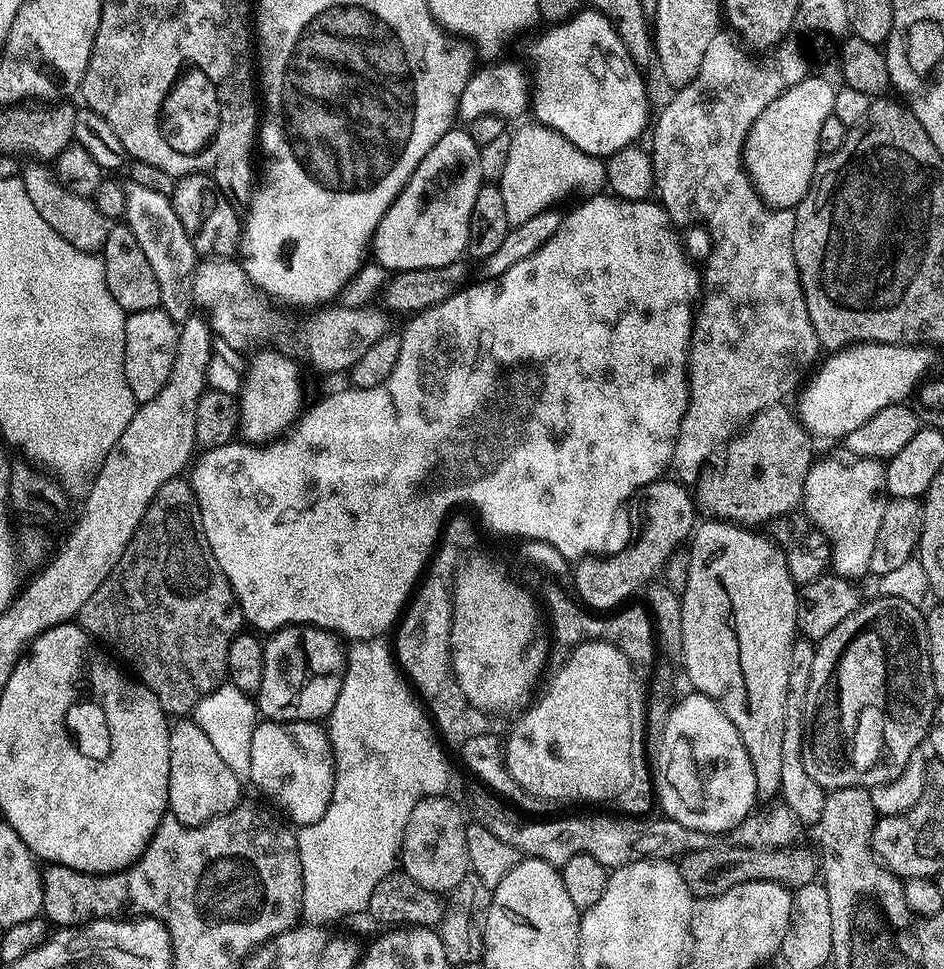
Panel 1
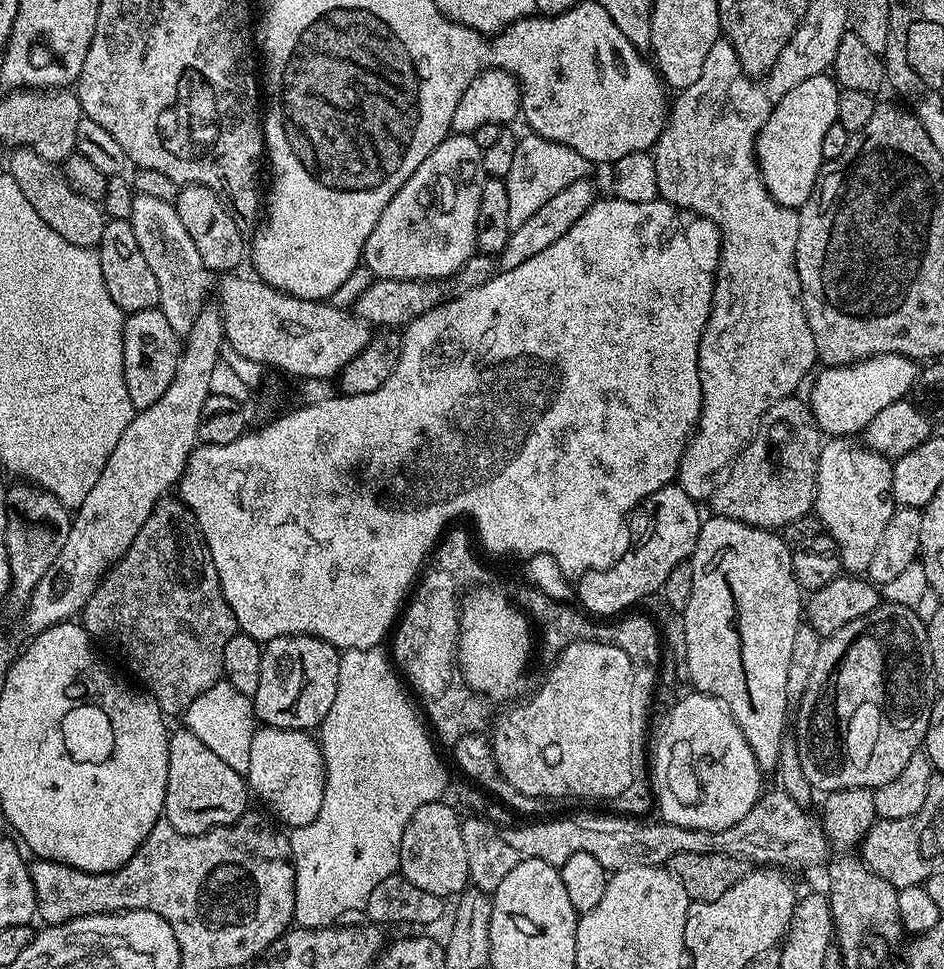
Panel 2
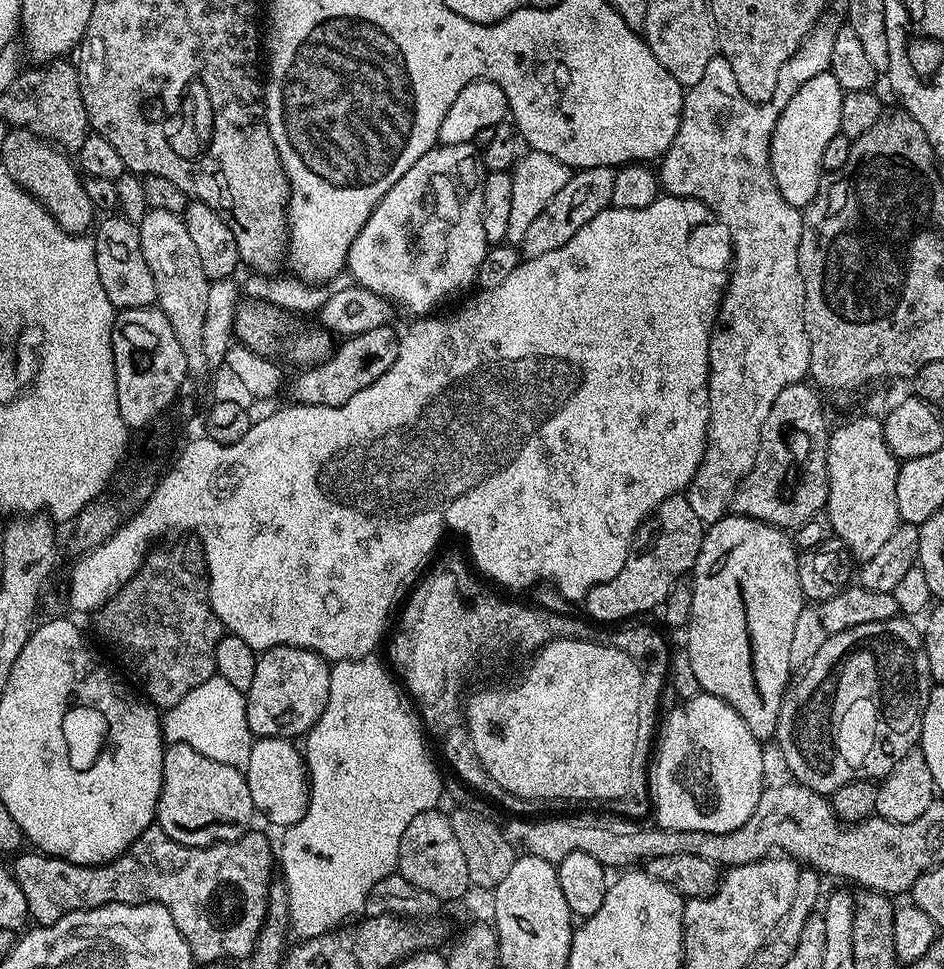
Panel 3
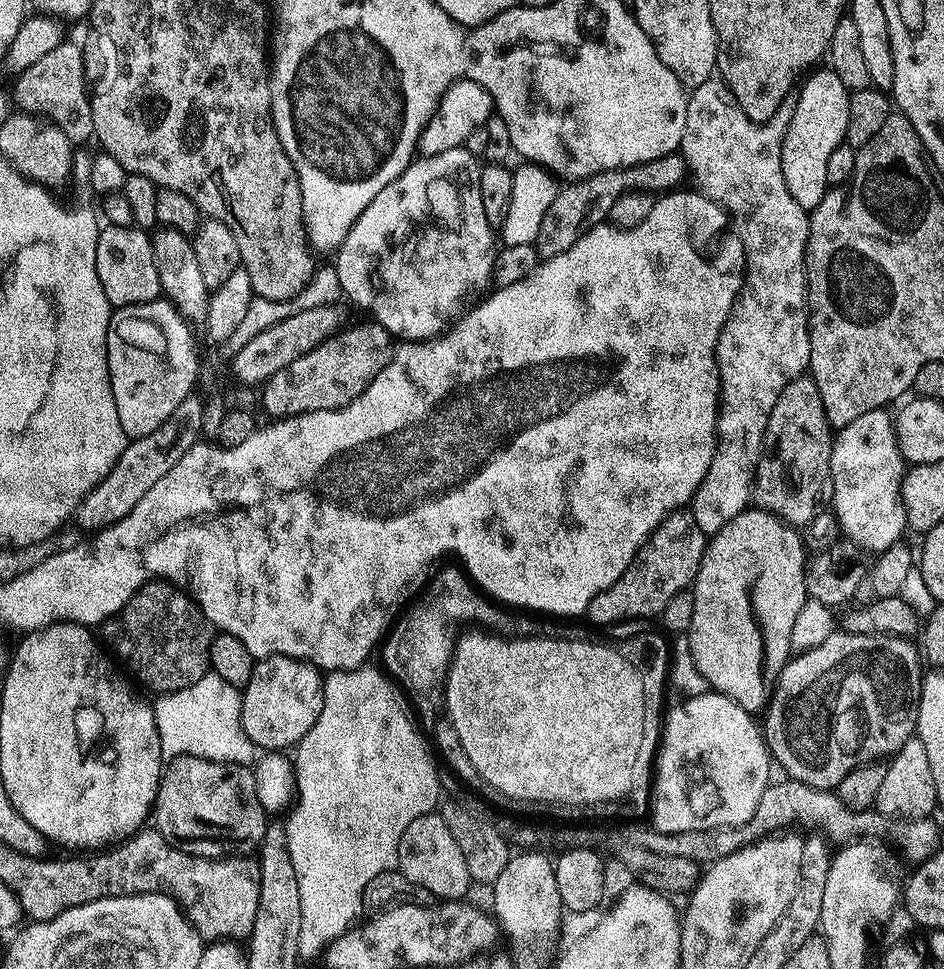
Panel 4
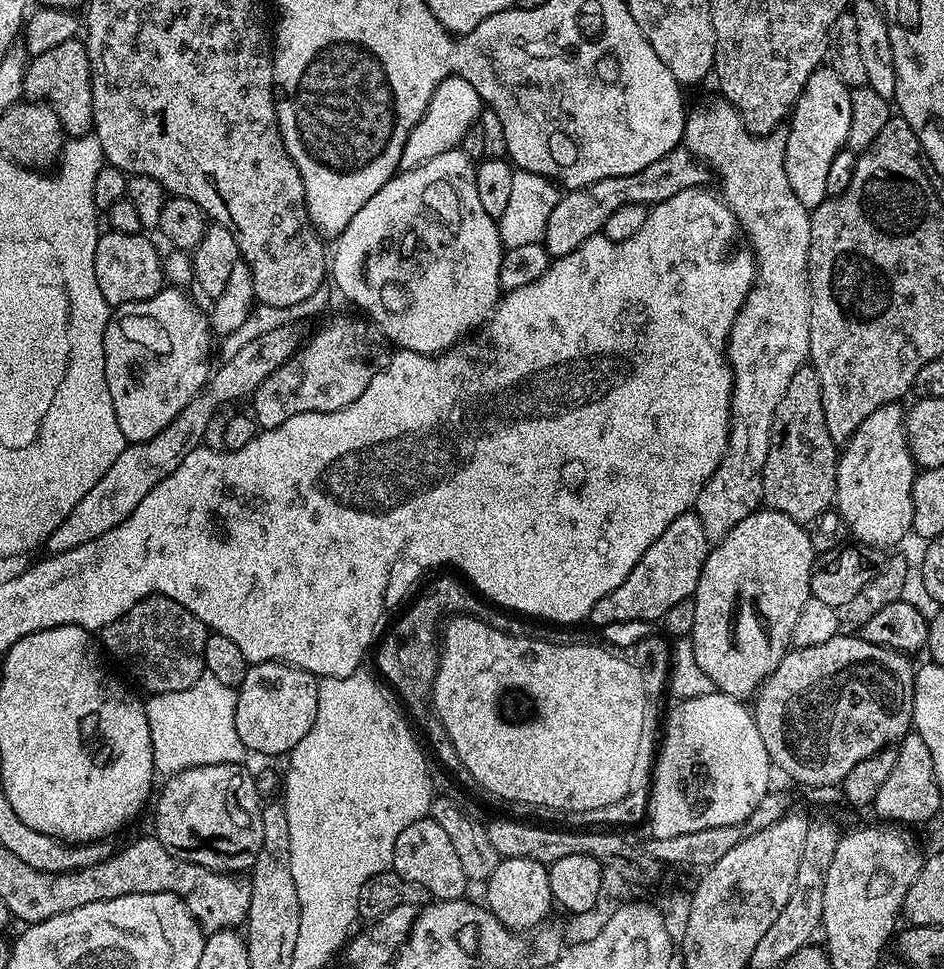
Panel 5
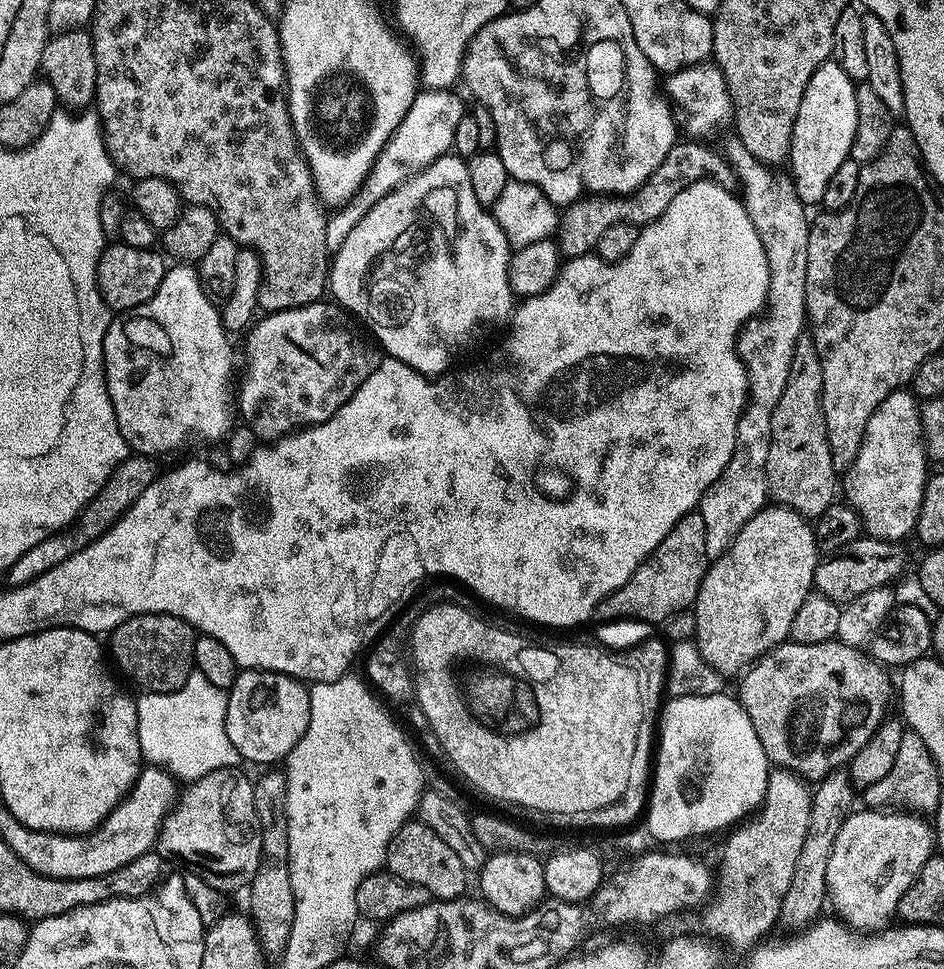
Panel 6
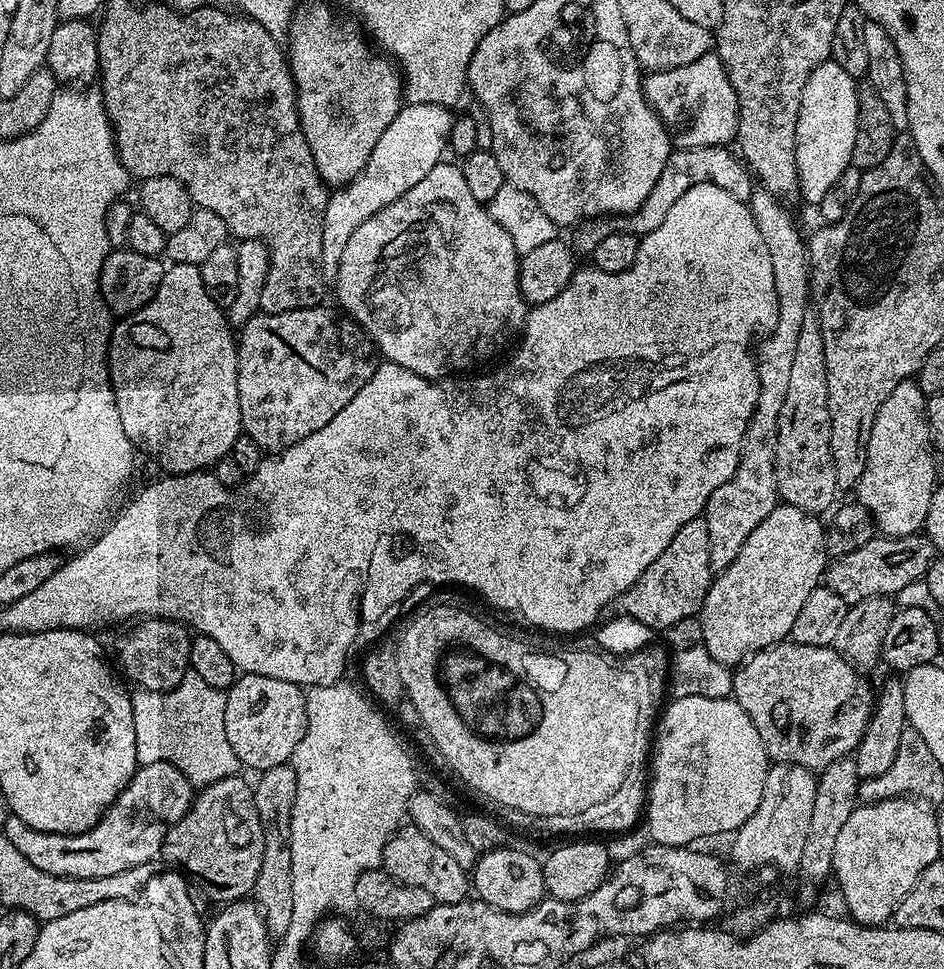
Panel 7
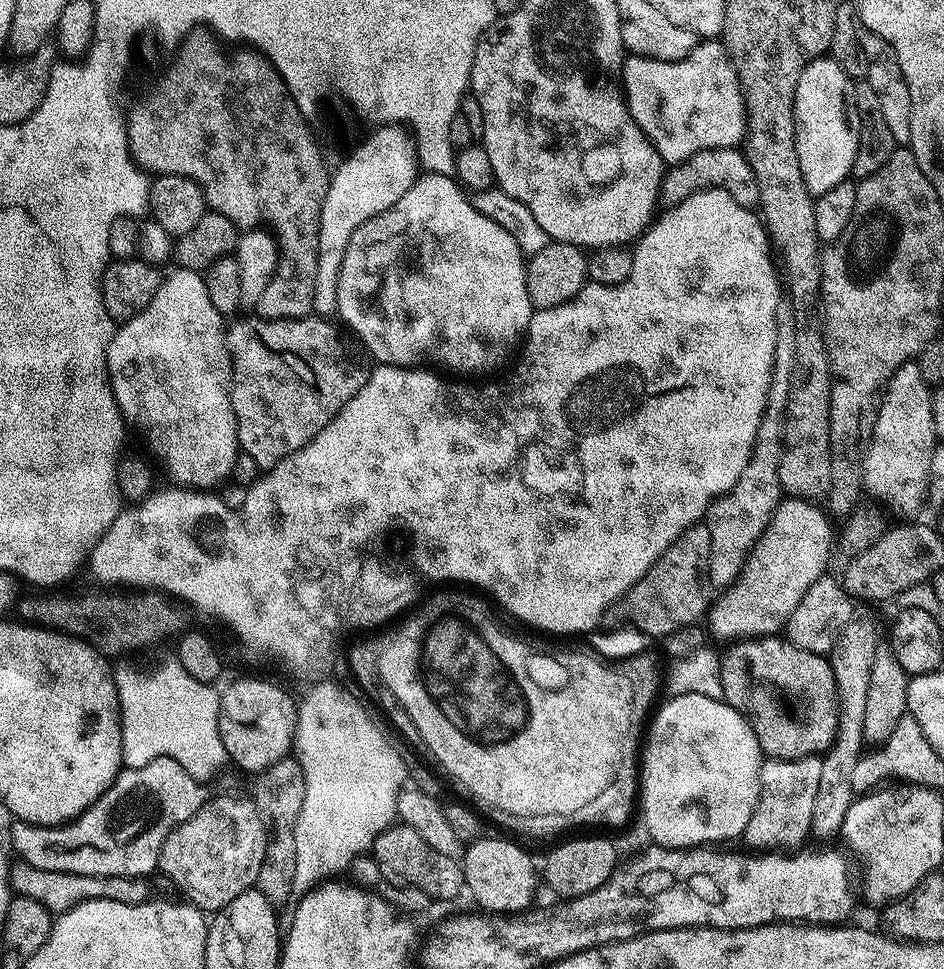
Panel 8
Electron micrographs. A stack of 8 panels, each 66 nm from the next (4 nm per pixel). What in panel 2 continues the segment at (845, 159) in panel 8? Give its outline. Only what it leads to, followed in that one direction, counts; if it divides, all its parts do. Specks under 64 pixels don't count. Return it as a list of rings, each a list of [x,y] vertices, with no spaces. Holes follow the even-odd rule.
[[[831,75],[806,78],[806,82],[798,82],[798,86],[794,86],[794,90],[782,98],[782,102],[772,106],[771,114],[756,136],[756,165],[760,168],[760,176],[768,193],[782,206],[799,210],[806,198],[810,198],[825,163],[822,158],[822,138],[826,130],[830,130],[830,126],[836,123],[840,94],[841,89]]]

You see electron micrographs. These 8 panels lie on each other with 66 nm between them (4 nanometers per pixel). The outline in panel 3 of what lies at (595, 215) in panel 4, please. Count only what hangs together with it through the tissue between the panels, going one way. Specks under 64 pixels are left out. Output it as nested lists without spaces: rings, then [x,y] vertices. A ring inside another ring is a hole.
[[[606,166],[573,171],[568,177],[566,186],[562,186],[562,190],[558,190],[558,194],[550,198],[546,210],[542,210],[542,214],[538,214],[534,222],[530,222],[526,234],[518,245],[520,256],[529,260],[538,258],[549,250],[558,250],[558,246],[566,246],[566,242],[570,242],[570,238],[574,238],[574,234],[578,234],[578,230],[582,230],[582,226],[586,226],[586,222],[594,218],[594,214],[611,205],[615,177],[616,168]]]

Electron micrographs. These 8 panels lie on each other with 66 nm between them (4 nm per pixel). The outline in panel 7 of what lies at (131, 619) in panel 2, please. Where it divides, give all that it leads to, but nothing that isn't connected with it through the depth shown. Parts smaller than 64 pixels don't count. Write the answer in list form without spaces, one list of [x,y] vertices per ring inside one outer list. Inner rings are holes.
[[[144,618],[132,626],[120,640],[120,664],[125,674],[146,692],[168,692],[177,688],[190,672],[192,636],[189,629],[167,618]]]

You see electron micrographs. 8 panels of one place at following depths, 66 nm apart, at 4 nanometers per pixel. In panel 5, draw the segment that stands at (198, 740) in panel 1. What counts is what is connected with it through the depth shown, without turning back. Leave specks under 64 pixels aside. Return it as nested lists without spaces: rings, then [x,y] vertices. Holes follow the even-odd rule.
[[[207,764],[194,766],[167,777],[164,789],[155,797],[156,829],[154,835],[177,854],[186,854],[186,859],[198,866],[217,870],[251,869],[262,846],[262,793],[257,777],[247,772],[244,764]]]

